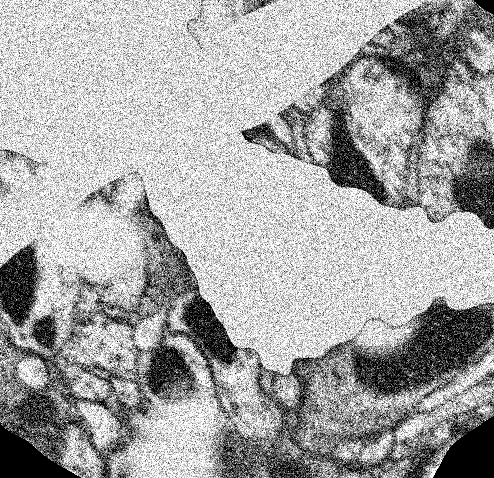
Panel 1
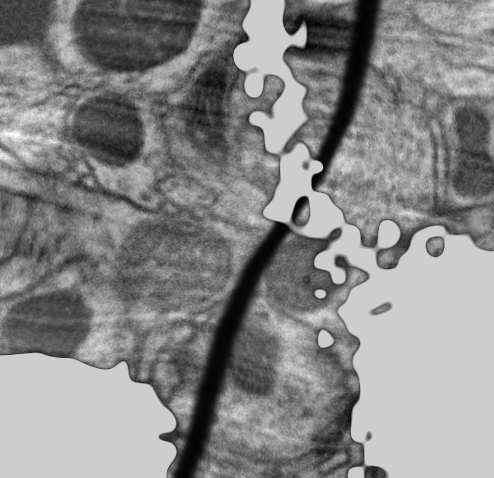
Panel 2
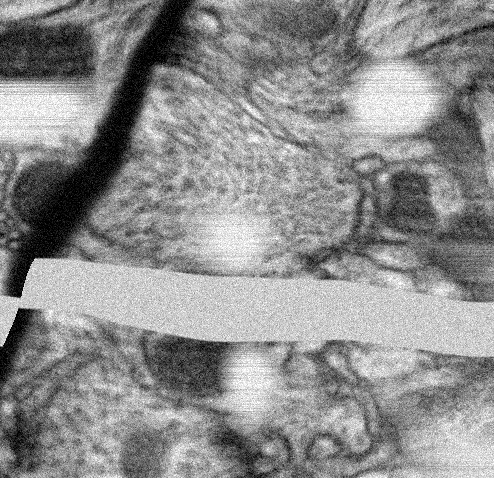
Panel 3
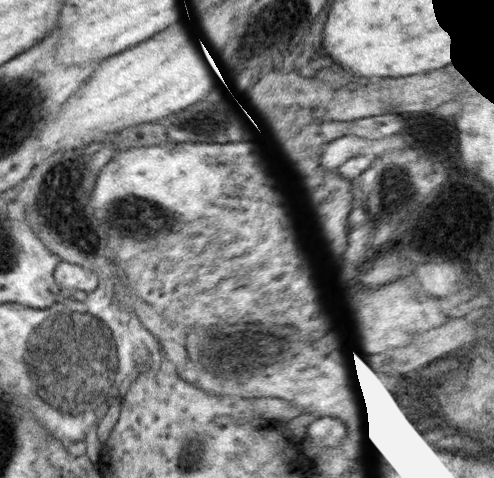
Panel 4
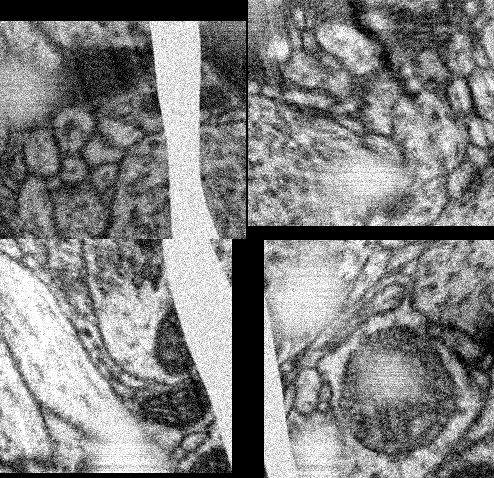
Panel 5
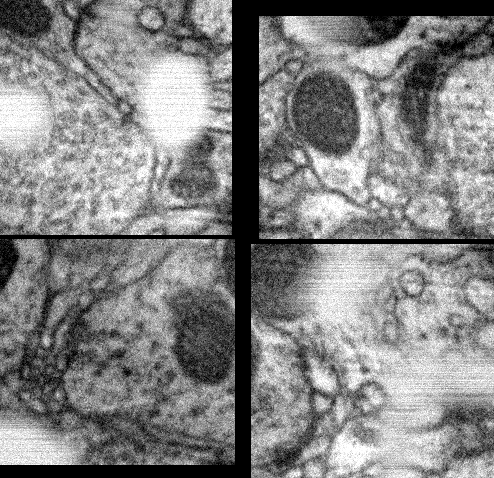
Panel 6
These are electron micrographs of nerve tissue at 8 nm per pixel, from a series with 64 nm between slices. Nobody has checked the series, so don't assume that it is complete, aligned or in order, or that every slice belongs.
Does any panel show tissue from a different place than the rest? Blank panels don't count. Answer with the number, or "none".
1

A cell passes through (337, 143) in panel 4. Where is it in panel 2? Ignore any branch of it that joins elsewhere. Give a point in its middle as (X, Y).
(443, 79)

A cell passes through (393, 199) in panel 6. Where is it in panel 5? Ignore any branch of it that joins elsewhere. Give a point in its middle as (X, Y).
(309, 385)

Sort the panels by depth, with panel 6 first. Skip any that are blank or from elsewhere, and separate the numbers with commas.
6, 2, 3, 4, 5

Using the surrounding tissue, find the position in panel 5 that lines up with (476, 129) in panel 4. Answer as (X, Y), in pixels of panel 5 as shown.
(76, 32)

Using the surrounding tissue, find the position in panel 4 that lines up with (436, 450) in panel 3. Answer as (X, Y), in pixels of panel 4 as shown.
(491, 415)

